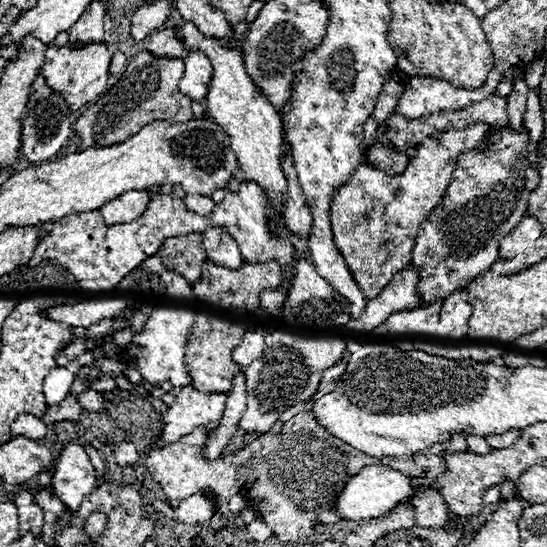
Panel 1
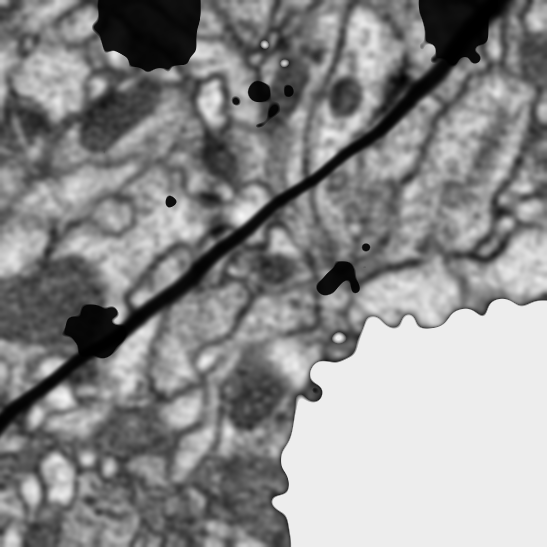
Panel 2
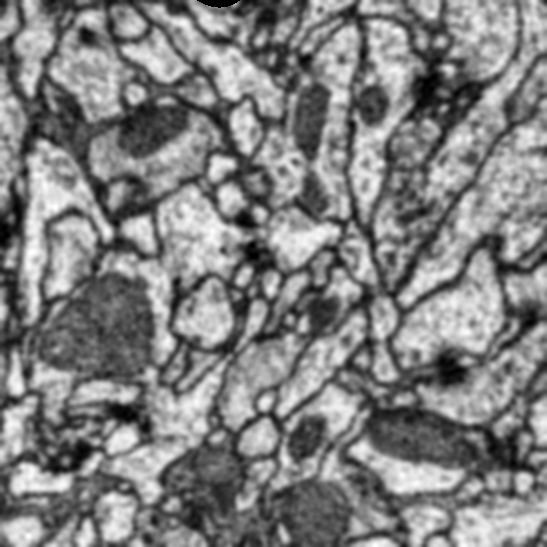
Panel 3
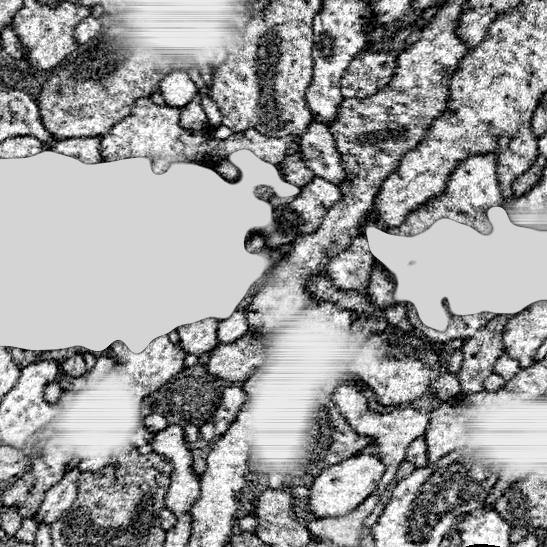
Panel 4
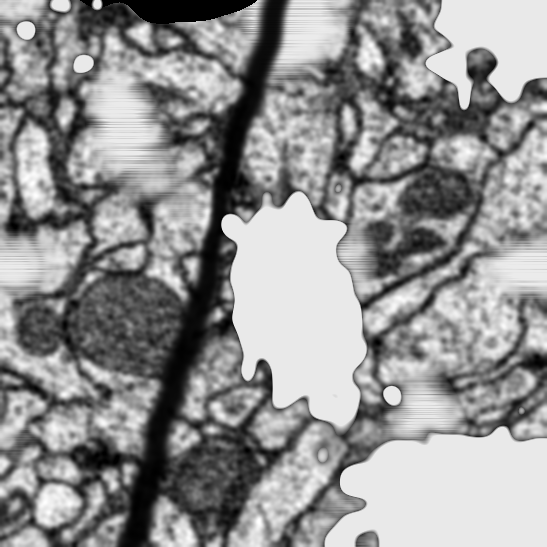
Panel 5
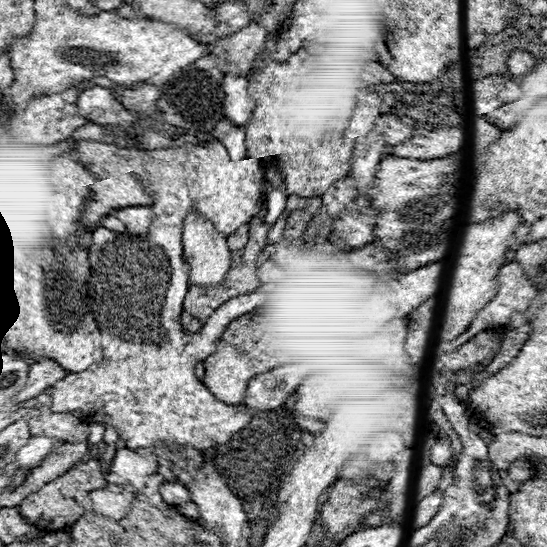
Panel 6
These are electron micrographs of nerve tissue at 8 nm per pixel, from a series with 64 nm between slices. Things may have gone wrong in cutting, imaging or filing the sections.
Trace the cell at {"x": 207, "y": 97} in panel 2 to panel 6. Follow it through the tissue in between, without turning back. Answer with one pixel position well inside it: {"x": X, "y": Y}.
{"x": 239, "y": 106}

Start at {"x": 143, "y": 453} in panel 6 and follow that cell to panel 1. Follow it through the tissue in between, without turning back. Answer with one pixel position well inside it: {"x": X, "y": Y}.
{"x": 74, "y": 475}

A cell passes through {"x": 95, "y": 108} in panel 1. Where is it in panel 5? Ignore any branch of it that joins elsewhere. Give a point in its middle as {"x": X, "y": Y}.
{"x": 120, "y": 218}

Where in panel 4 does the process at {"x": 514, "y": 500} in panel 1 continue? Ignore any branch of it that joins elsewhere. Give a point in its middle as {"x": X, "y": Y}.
{"x": 485, "y": 534}

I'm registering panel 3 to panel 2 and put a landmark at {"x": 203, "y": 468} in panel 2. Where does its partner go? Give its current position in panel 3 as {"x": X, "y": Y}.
{"x": 266, "y": 494}

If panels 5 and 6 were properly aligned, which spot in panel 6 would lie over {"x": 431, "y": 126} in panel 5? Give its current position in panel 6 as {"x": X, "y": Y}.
{"x": 433, "y": 111}

